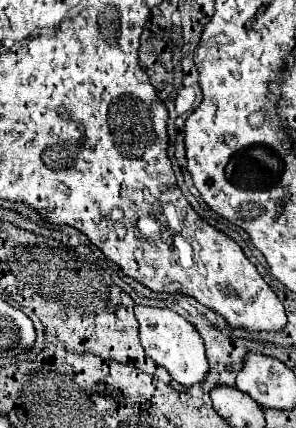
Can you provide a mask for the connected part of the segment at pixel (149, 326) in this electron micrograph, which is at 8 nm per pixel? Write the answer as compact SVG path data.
M134 306L136 320L140 324L140 342L144 346L146 356L150 356L156 364L164 366L174 380L184 386L200 384L208 372L208 362L204 356L204 342L198 330L182 318L178 312L168 308L152 308L152 306Z

